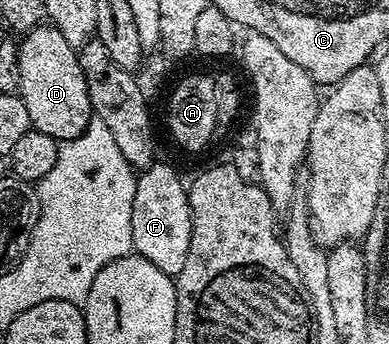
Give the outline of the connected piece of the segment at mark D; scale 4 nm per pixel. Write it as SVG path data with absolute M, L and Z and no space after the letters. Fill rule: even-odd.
M39 24L25 31L18 42L18 85L17 93L22 95L24 104L28 107L28 120L31 127L40 132L48 132L48 136L59 140L75 138L86 130L92 111L88 84L84 80L84 72L80 68L78 50L60 32L49 24Z

